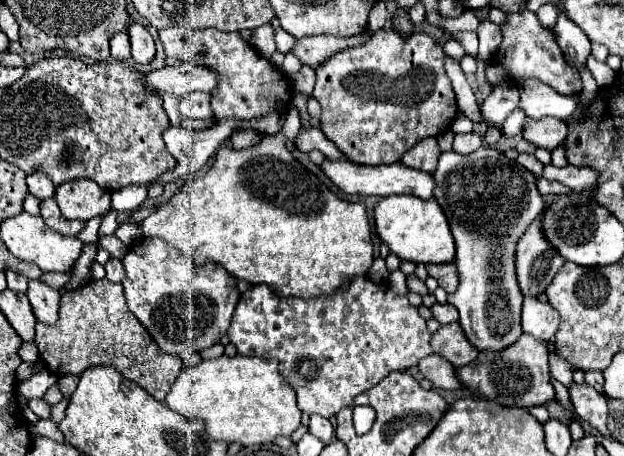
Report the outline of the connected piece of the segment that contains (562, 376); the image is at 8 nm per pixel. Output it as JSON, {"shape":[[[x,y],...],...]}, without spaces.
{"shape":[[[552,348],[552,354],[550,354],[550,370],[552,370],[552,376],[554,376],[558,382],[562,382],[566,388],[572,386],[572,370],[568,370],[568,368],[570,368],[570,366],[568,366],[564,360],[556,358],[554,348]]]}

